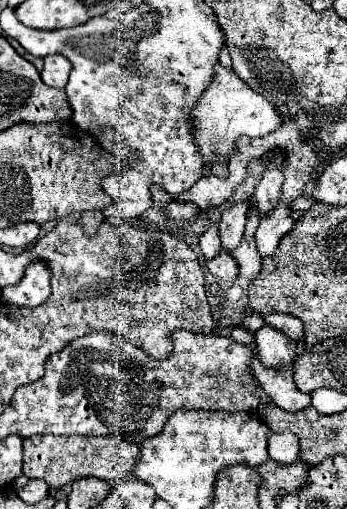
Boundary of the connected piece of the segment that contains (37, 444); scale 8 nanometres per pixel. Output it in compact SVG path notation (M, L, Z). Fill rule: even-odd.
M40 434L24 438L24 476L26 478L40 478L50 488L62 488L78 478L100 478L100 480L126 480L136 464L140 448L130 444L118 436L54 436L54 434Z

